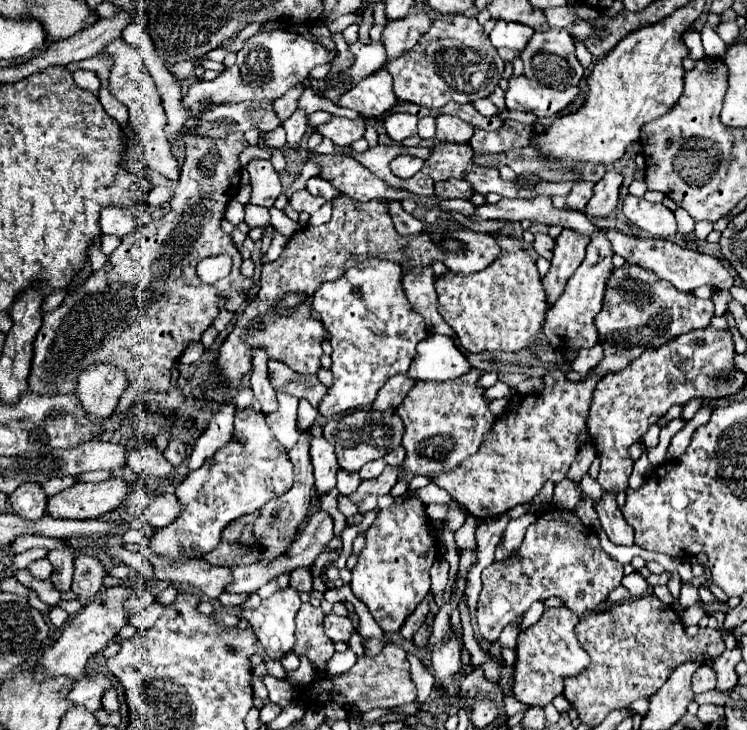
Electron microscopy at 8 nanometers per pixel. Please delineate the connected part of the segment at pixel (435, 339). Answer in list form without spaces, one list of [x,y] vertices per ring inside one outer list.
[[[428,334],[420,340],[416,352],[408,370],[408,376],[414,380],[454,380],[470,368],[466,356],[448,336]]]

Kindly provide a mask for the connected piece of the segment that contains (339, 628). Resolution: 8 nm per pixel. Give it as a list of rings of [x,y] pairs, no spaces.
[[[332,612],[332,614],[326,614],[326,618],[324,618],[324,630],[326,630],[326,634],[328,634],[334,642],[338,642],[338,640],[348,642],[350,632],[352,632],[354,628],[352,628],[352,622],[350,622],[348,618],[338,616],[338,614]]]

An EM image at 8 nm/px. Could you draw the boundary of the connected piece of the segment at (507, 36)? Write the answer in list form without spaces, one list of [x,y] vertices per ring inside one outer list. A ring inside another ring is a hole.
[[[496,20],[490,32],[490,40],[496,48],[510,48],[514,52],[522,52],[532,36],[534,36],[532,28],[520,22],[504,22],[504,20]]]

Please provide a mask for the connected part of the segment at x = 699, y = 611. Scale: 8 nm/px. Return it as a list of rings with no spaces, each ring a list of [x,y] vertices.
[[[699,600],[684,611],[684,615],[681,618],[684,626],[698,625],[699,621],[704,616],[703,605],[704,603]]]

